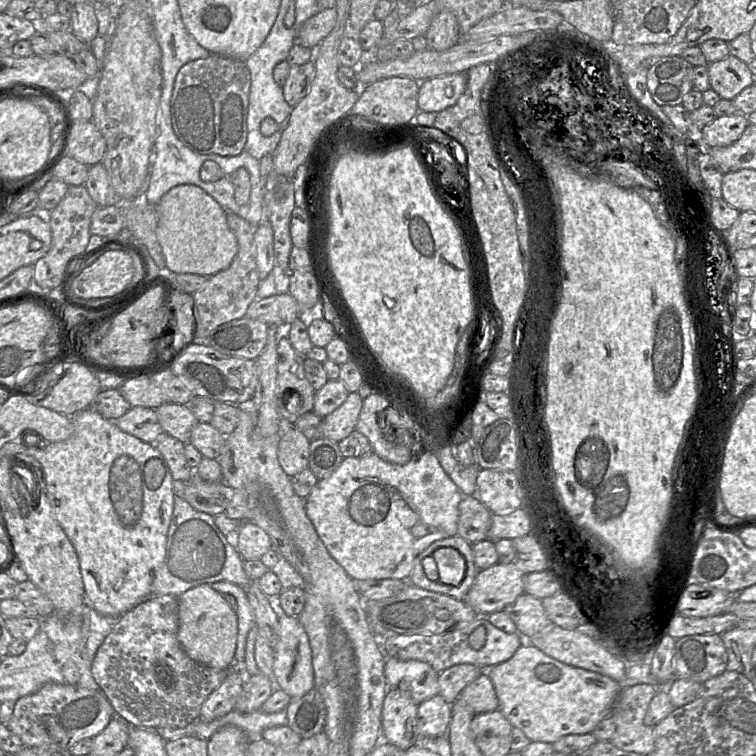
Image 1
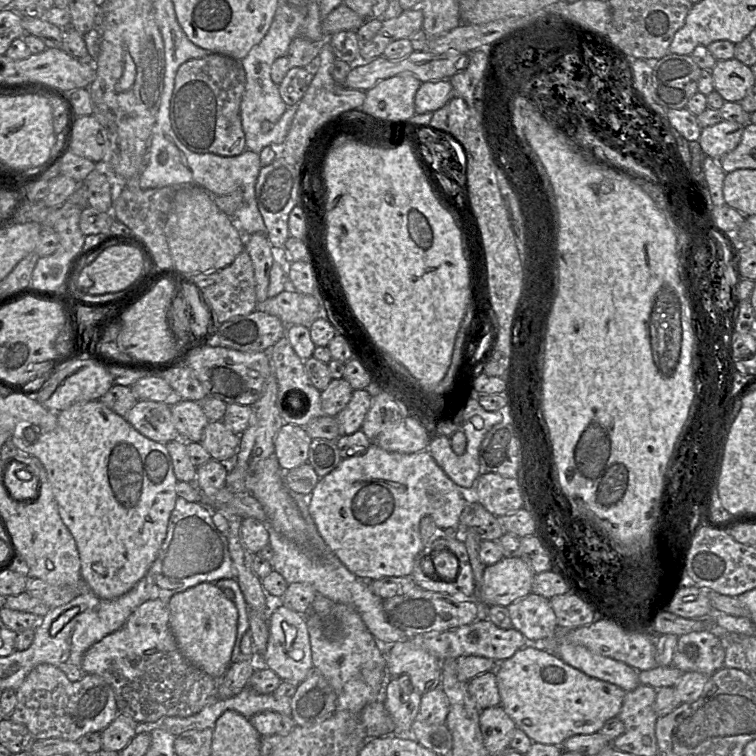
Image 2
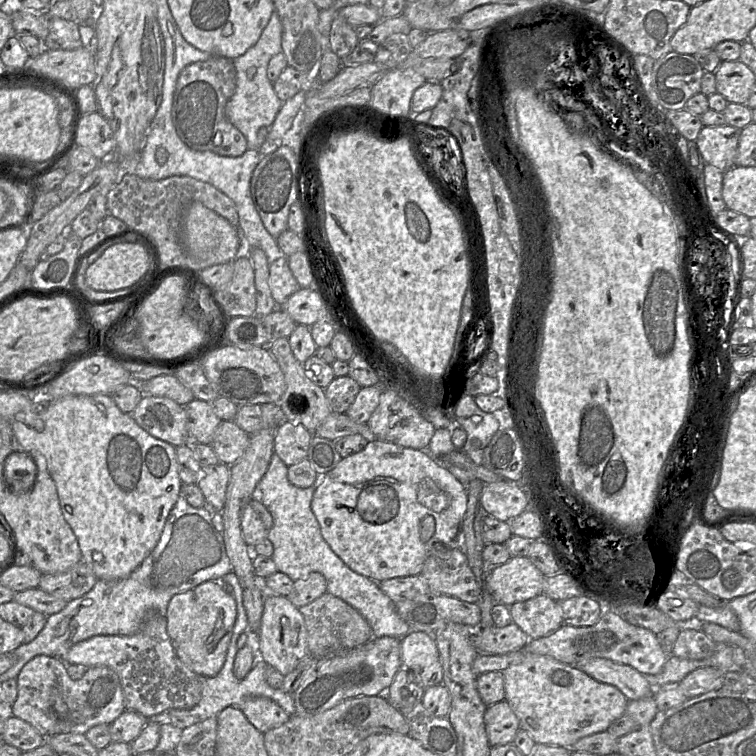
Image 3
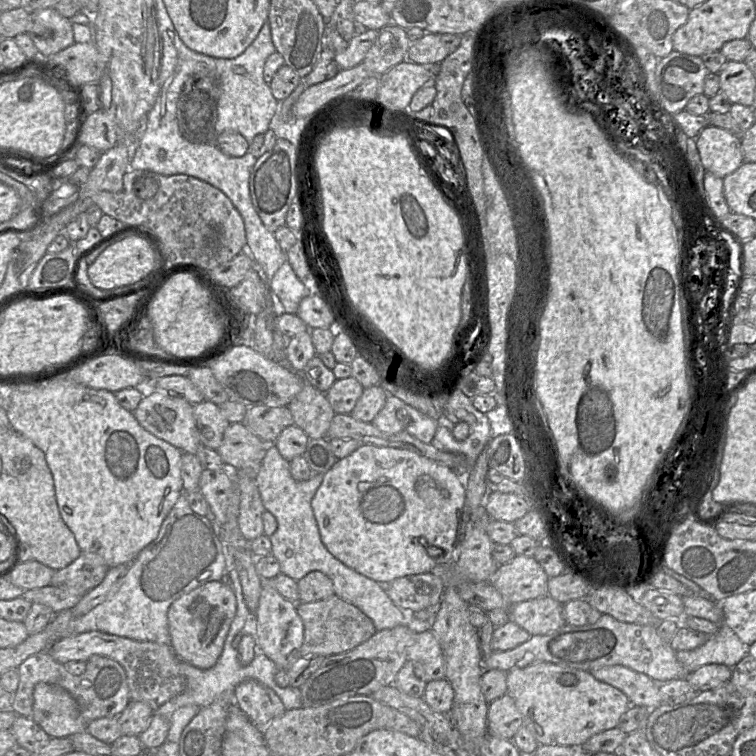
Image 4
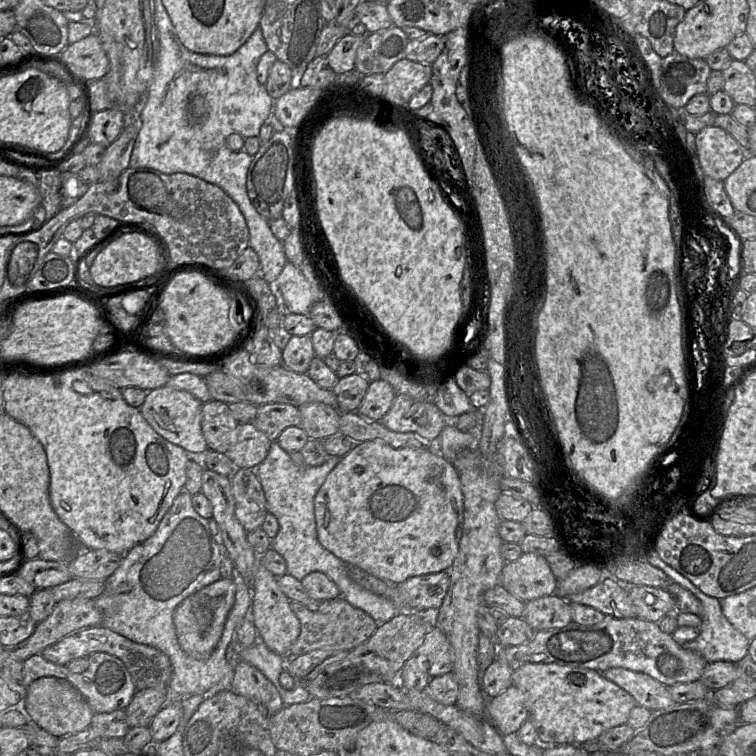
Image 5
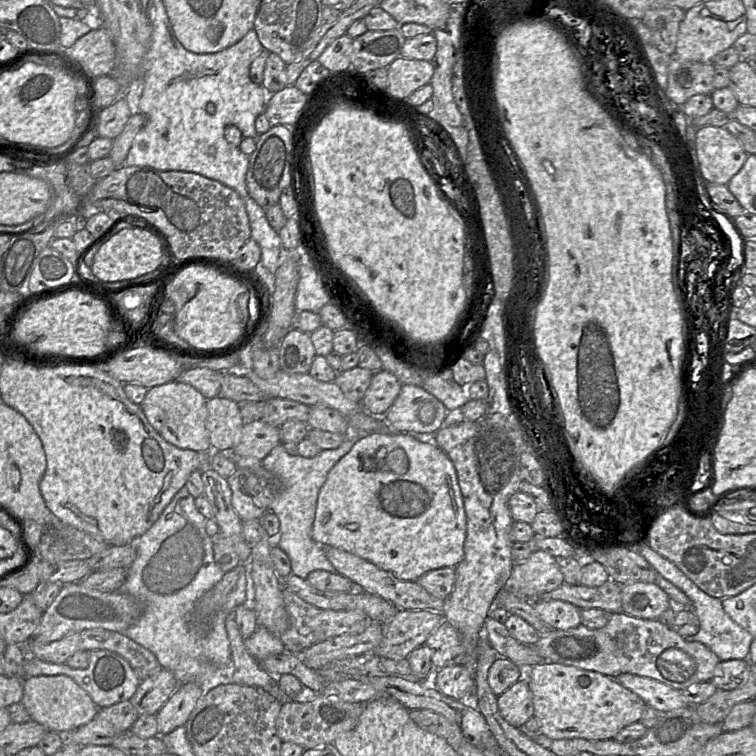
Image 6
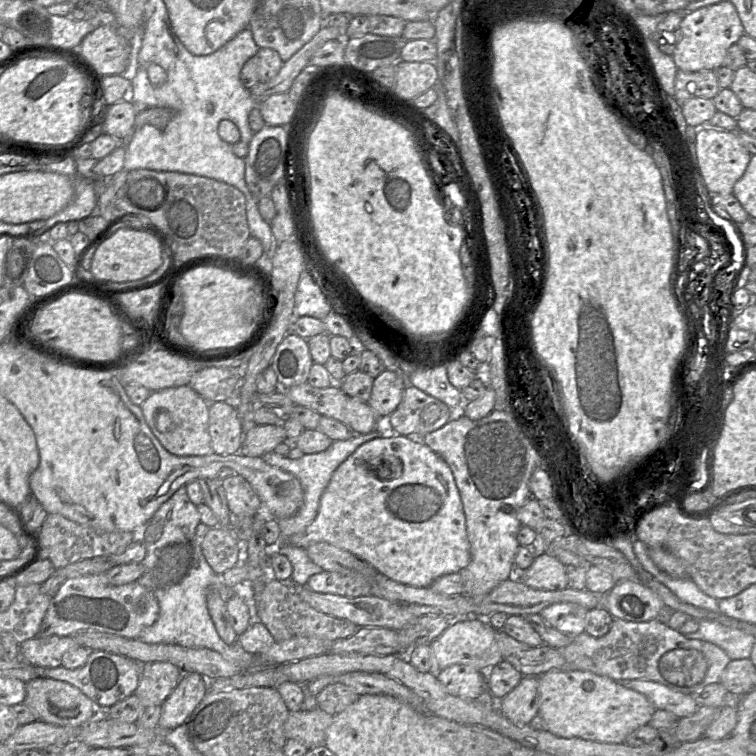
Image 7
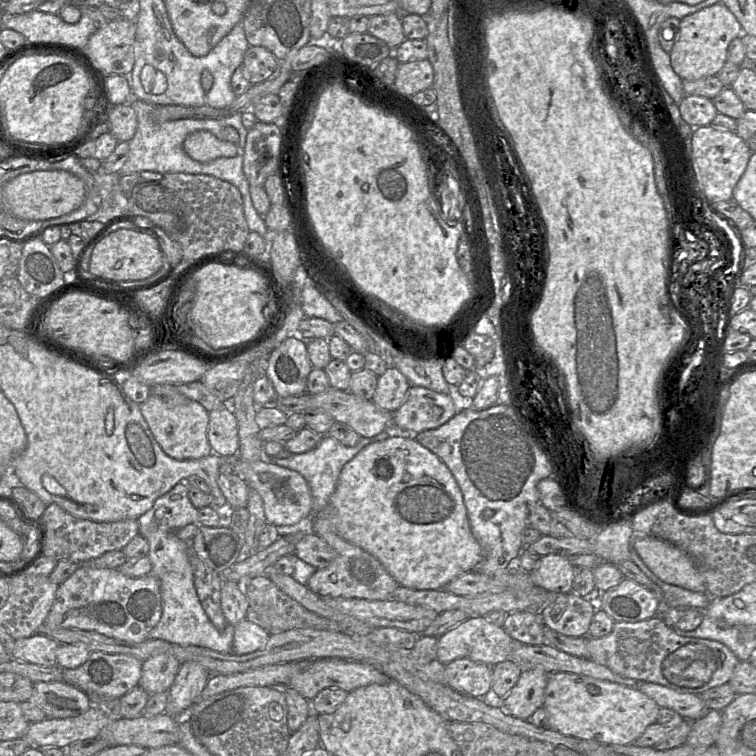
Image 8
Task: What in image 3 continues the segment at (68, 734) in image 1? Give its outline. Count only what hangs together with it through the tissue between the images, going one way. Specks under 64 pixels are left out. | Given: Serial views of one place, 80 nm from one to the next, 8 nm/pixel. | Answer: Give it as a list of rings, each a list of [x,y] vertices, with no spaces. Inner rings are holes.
[[[39,655],[25,664],[16,680],[18,694],[8,708],[8,714],[29,723],[44,737],[66,733],[86,734],[93,726],[110,725],[126,710],[120,678],[107,666],[89,667],[81,679],[73,680],[67,673],[64,661]],[[56,701],[66,703],[66,718],[55,716]]]

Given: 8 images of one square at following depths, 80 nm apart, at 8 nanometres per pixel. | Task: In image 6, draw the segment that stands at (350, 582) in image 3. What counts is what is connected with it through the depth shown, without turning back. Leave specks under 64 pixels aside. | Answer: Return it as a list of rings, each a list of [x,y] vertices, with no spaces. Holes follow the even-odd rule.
[[[351,433],[345,436],[342,444],[333,450],[320,451],[313,458],[304,458],[299,455],[289,455],[280,443],[261,461],[262,466],[276,480],[276,489],[269,497],[269,510],[280,522],[280,530],[274,545],[281,548],[291,562],[291,574],[306,579],[309,573],[317,570],[335,572],[328,560],[324,548],[311,537],[312,525],[315,518],[318,494],[326,481],[332,467],[349,453],[359,435]]]

